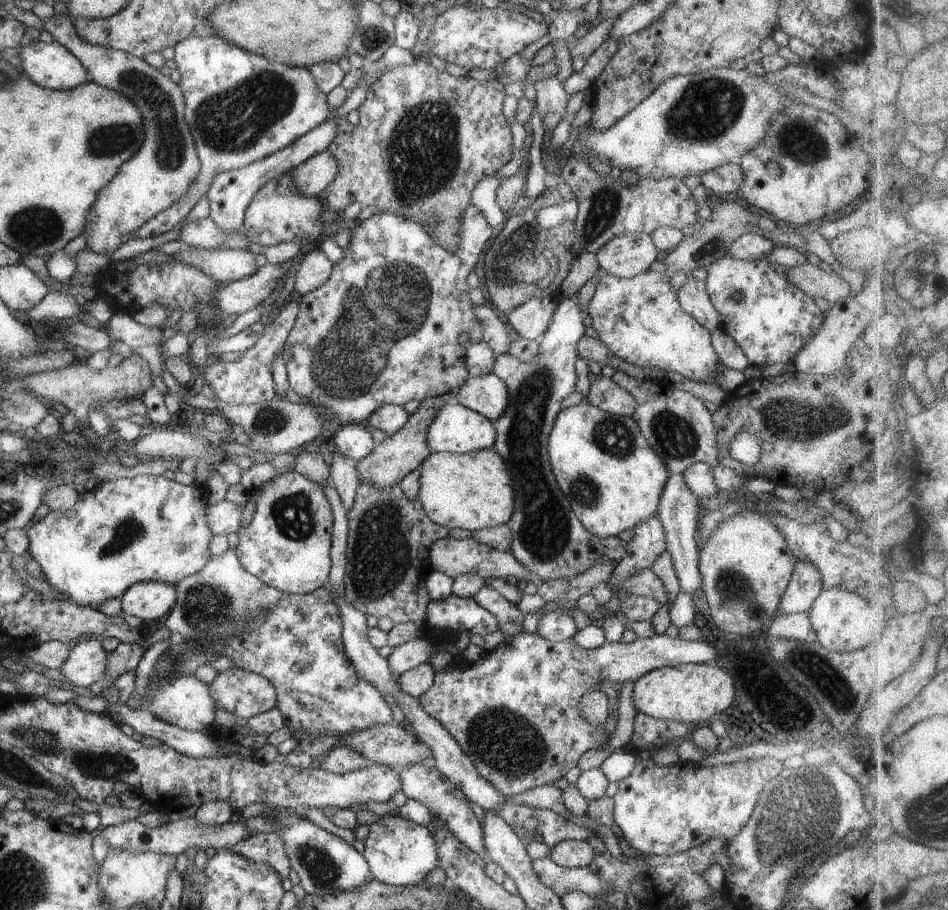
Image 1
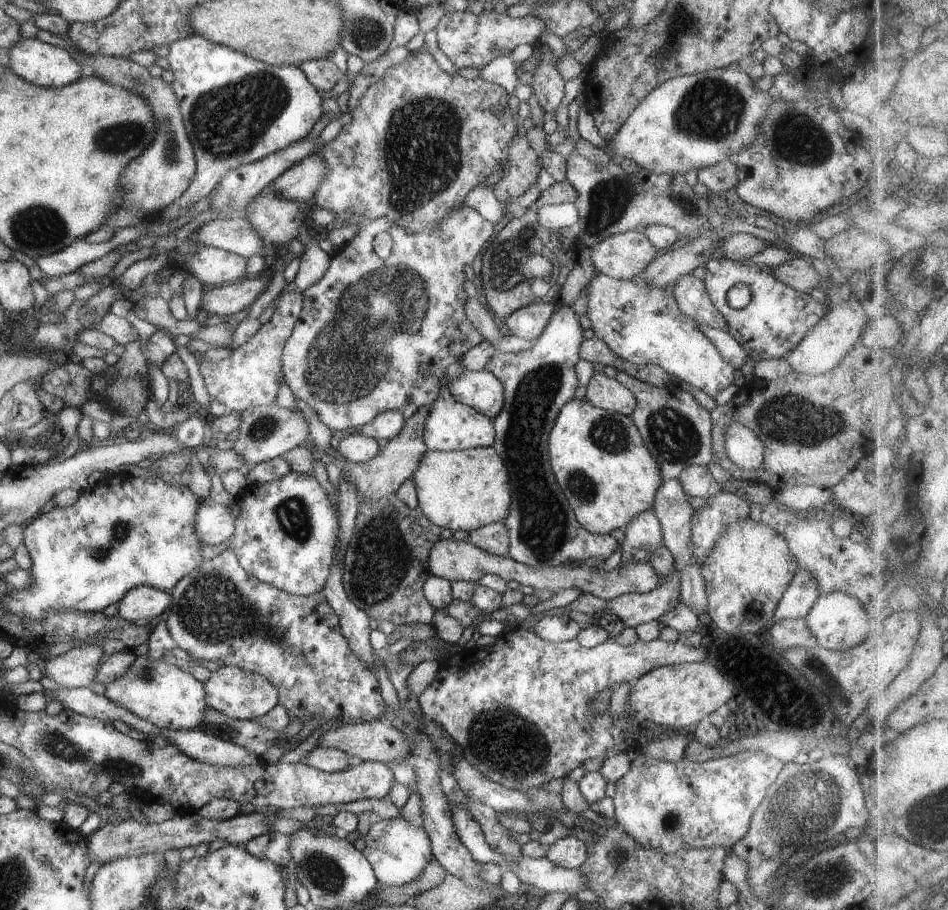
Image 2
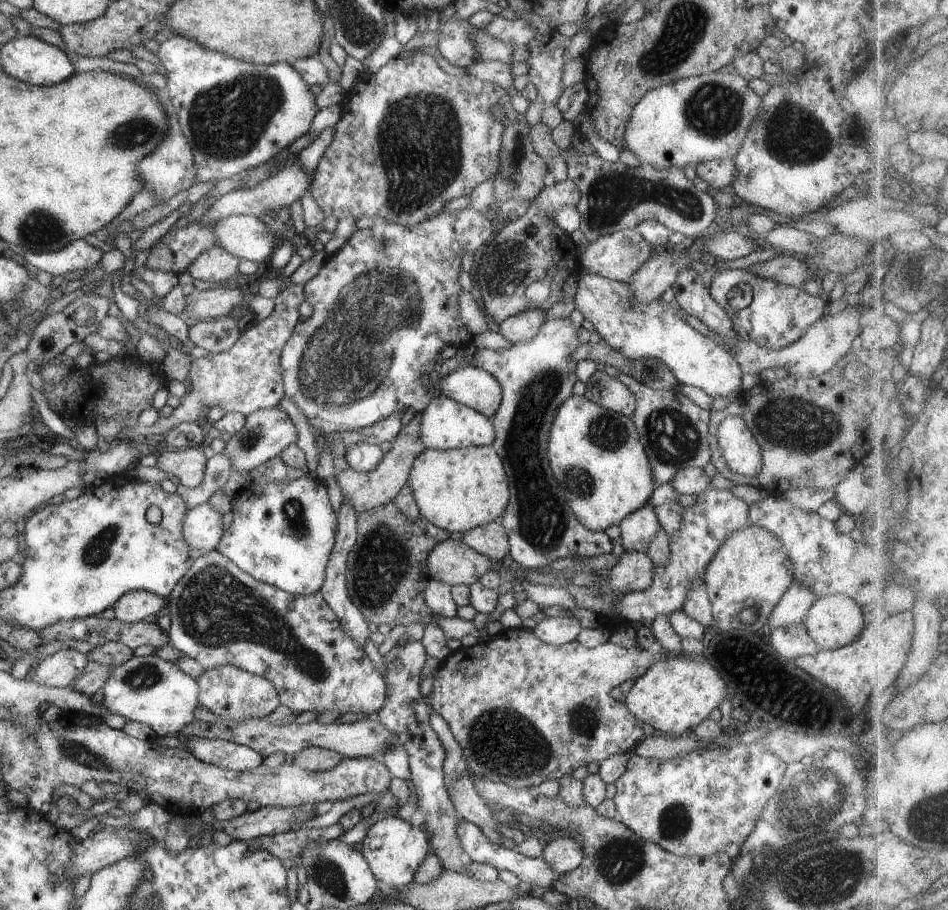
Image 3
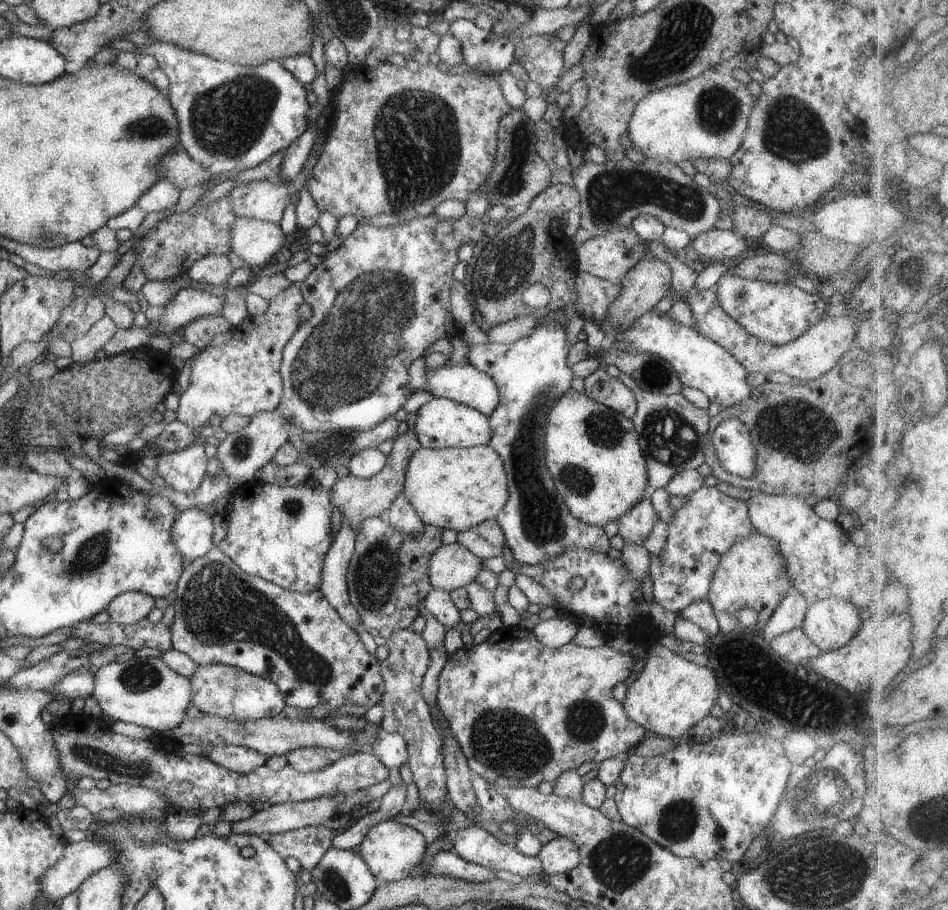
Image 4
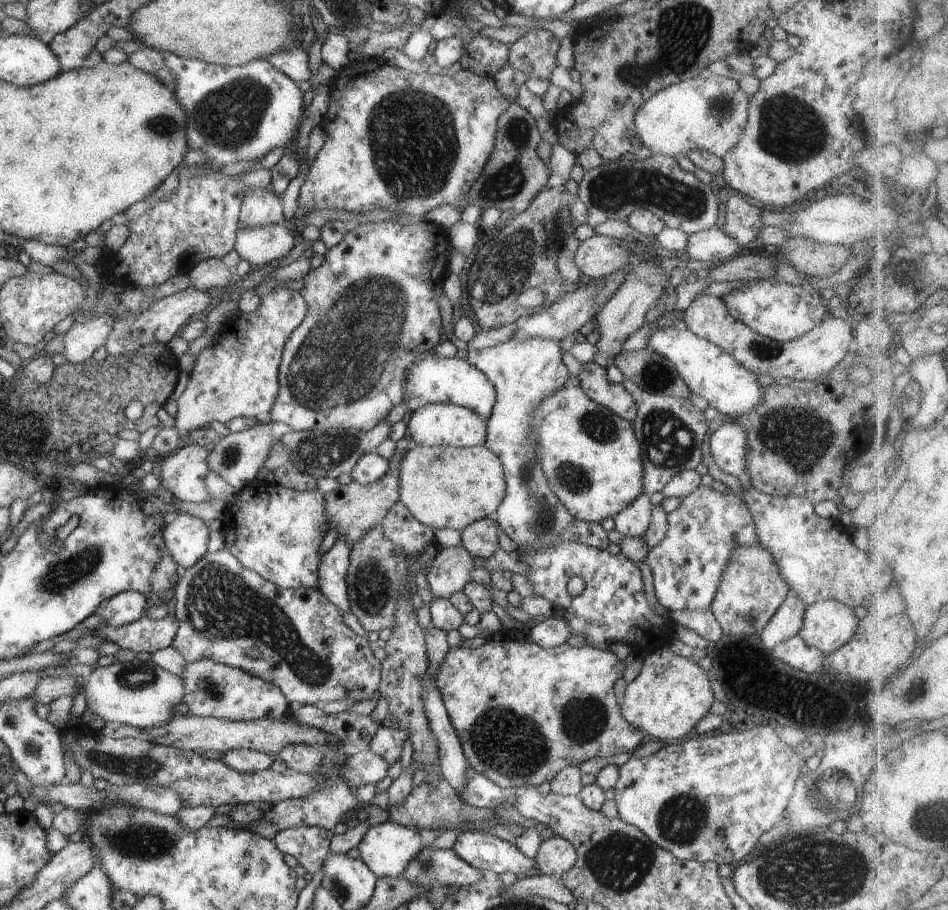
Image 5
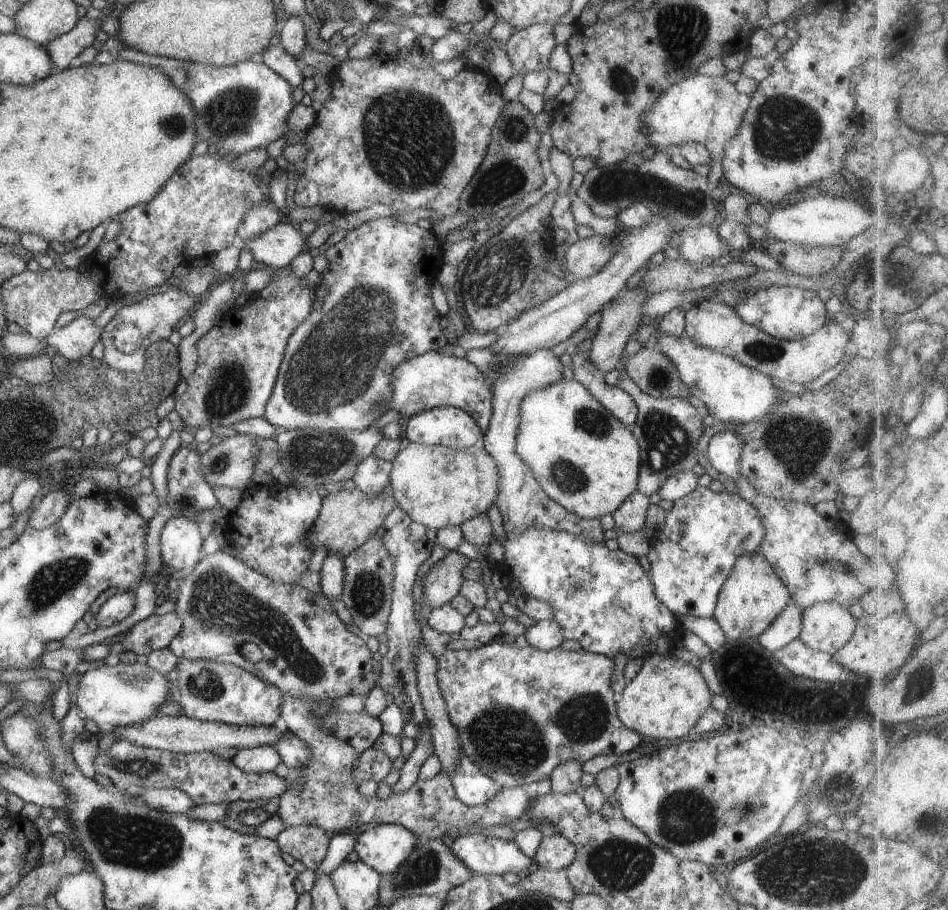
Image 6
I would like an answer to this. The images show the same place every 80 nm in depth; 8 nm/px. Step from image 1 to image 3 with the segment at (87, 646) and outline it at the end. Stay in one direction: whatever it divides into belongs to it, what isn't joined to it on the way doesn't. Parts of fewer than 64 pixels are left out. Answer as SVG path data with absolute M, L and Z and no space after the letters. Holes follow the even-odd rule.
M75 649L60 650L45 658L34 671L26 674L24 681L30 681L48 687L70 687L70 684L82 676L86 669L86 654Z

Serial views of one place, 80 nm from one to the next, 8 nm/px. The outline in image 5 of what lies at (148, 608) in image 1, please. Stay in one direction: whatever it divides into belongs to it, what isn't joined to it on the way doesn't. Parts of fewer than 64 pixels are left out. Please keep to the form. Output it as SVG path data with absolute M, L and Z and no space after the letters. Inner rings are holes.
M135 591L119 593L106 602L103 622L105 625L122 627L138 621L147 615L150 604L148 596L144 594Z

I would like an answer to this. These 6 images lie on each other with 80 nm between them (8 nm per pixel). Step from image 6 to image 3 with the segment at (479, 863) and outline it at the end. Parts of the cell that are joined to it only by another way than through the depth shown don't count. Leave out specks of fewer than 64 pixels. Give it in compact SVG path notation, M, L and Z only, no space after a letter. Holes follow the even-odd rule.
M460 818L457 824L456 836L460 840L460 846L464 850L464 856L468 861L482 863L496 868L498 871L507 870L515 874L522 883L527 883L537 889L538 891L545 892L552 890L554 882L560 878L560 875L554 870L550 870L546 862L541 858L531 858L523 856L514 850L508 850L504 846L493 844L486 838L486 834L472 822L468 822Z

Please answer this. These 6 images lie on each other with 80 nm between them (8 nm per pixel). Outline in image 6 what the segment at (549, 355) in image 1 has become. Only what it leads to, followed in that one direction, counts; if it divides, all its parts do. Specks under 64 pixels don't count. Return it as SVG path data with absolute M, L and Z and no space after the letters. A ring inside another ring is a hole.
M540 348L534 354L526 356L502 356L498 358L492 350L473 349L466 352L464 359L474 364L491 384L493 393L493 410L490 426L483 434L481 445L494 458L498 468L498 499L496 507L502 513L502 521L506 531L518 529L521 531L532 524L542 526L557 532L568 532L574 536L582 536L590 542L606 542L604 530L598 519L582 519L572 512L567 512L560 504L550 500L546 492L540 488L538 480L534 478L530 466L522 462L516 454L516 434L520 424L520 402L526 398L528 392L546 388L563 378L563 365L559 357L550 348Z

